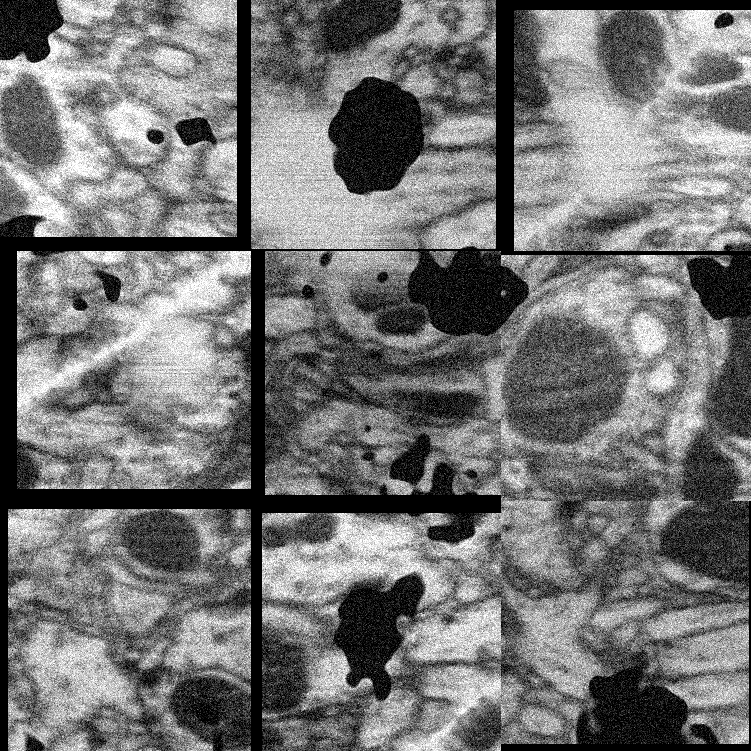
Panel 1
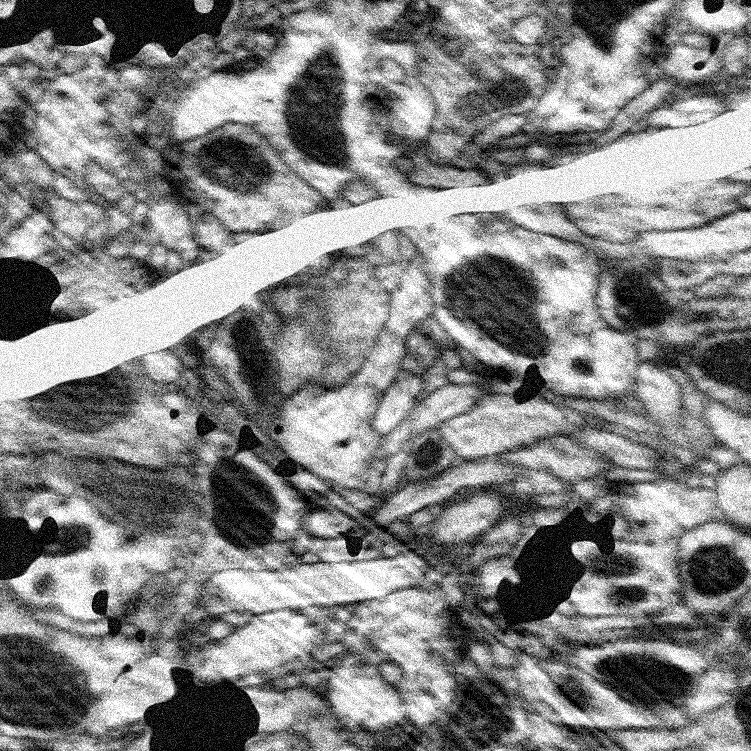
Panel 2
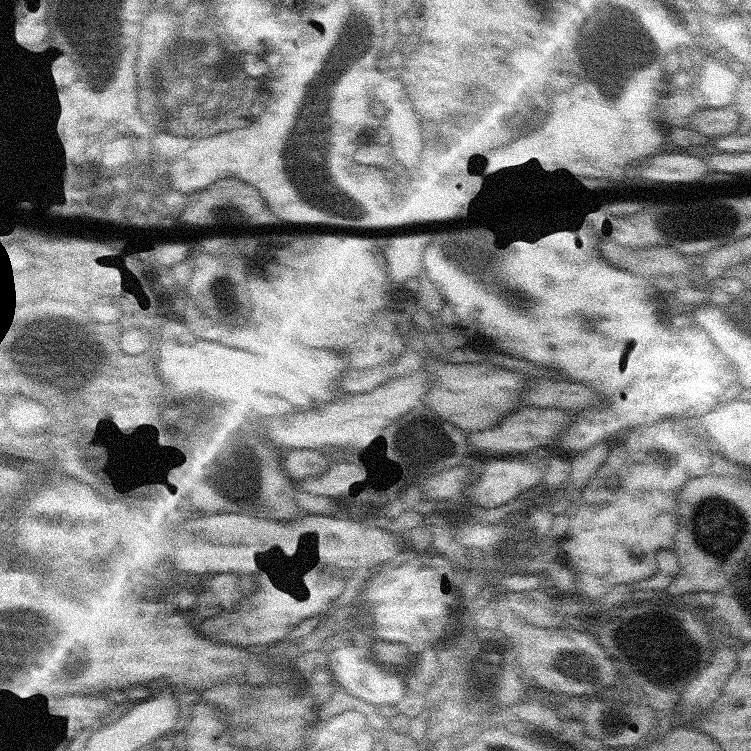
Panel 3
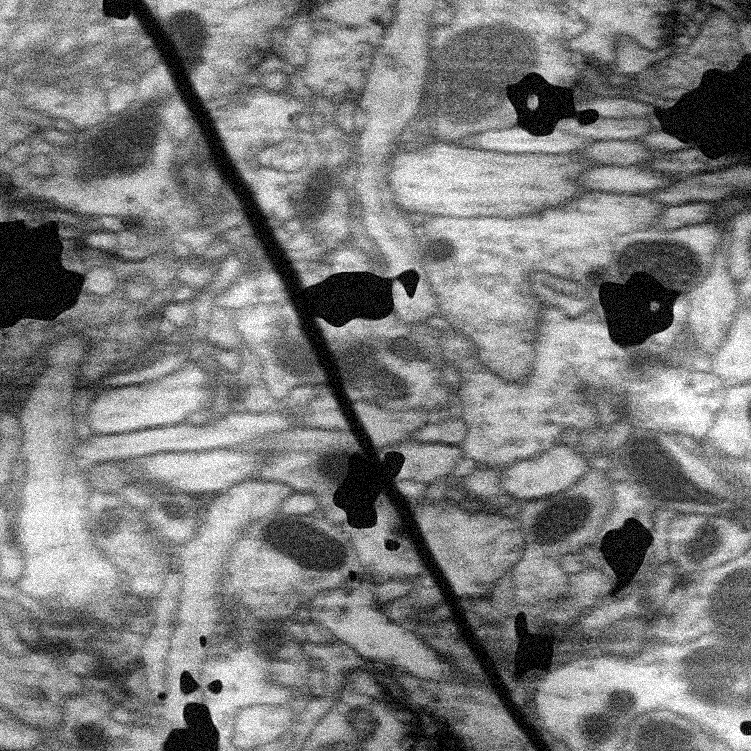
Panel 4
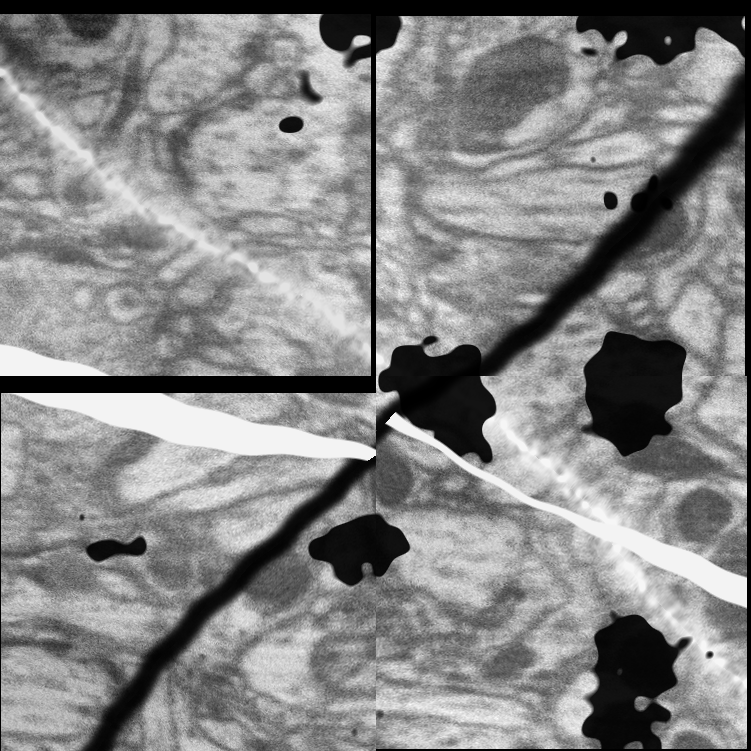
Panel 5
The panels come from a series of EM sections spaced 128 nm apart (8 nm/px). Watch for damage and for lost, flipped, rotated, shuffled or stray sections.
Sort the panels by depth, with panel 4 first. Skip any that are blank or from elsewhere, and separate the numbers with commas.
4, 5, 3, 2, 1

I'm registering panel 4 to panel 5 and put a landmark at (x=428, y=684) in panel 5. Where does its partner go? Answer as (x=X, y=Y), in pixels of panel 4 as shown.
(x=464, y=660)

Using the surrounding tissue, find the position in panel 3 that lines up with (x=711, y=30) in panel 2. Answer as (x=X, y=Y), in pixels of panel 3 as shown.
(x=717, y=93)

